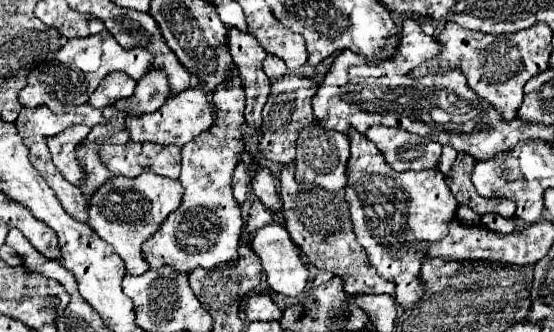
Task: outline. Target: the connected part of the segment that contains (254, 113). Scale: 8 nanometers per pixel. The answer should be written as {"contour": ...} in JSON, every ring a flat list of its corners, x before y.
{"contour":[[233,29,229,33,229,53,233,57,233,63,245,83,247,93,247,107,245,107,245,119,253,133,261,133,261,109,267,101,271,81,263,73,263,59,267,53,261,49,257,39,249,33,241,33]]}

